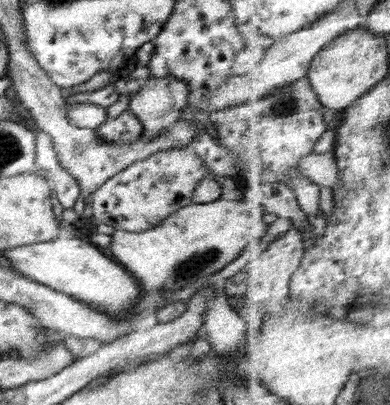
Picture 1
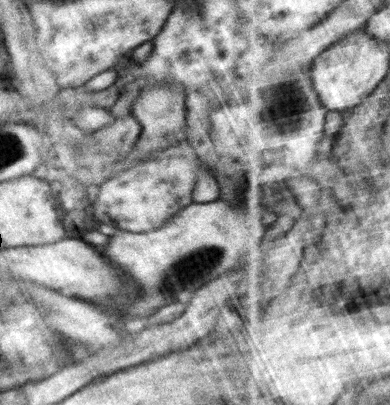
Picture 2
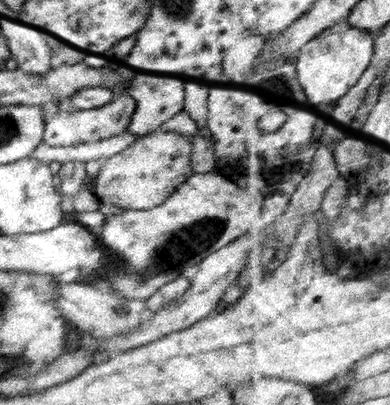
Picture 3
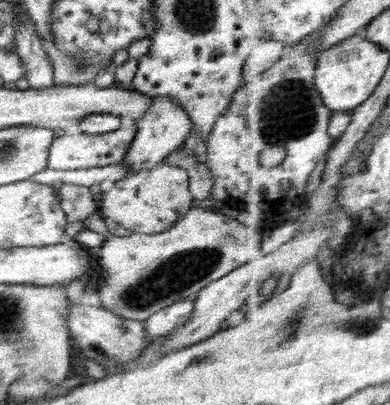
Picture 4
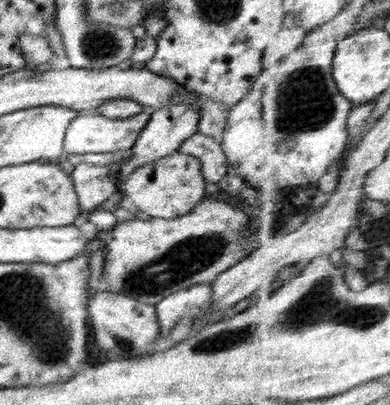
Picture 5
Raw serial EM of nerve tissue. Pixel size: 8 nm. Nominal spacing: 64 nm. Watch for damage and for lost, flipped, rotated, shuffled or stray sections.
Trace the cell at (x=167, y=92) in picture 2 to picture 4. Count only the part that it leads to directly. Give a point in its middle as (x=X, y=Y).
(x=163, y=130)

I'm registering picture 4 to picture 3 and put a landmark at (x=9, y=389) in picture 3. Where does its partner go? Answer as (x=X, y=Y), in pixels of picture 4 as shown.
(x=4, y=404)

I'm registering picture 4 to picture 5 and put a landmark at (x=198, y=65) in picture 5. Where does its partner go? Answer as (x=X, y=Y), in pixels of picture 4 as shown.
(x=181, y=80)

